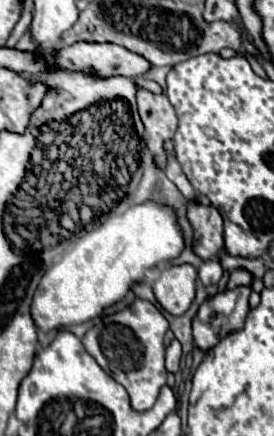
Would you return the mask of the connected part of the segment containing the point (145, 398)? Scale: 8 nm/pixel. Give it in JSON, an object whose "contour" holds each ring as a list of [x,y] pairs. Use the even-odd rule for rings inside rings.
{"contour":[[[135,299],[131,307],[109,317],[103,317],[101,325],[93,325],[83,337],[83,347],[117,383],[121,383],[127,389],[131,397],[131,407],[139,413],[149,411],[153,407],[159,389],[165,385],[167,369],[163,335],[167,329],[169,329],[167,319],[153,303],[145,299]],[[137,341],[141,347],[137,347]]]}

